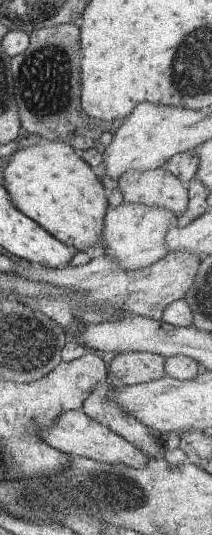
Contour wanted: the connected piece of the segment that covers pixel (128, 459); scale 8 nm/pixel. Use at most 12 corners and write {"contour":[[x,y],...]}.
{"contour":[[83,409],[41,434],[54,449],[143,469],[150,457]]}

